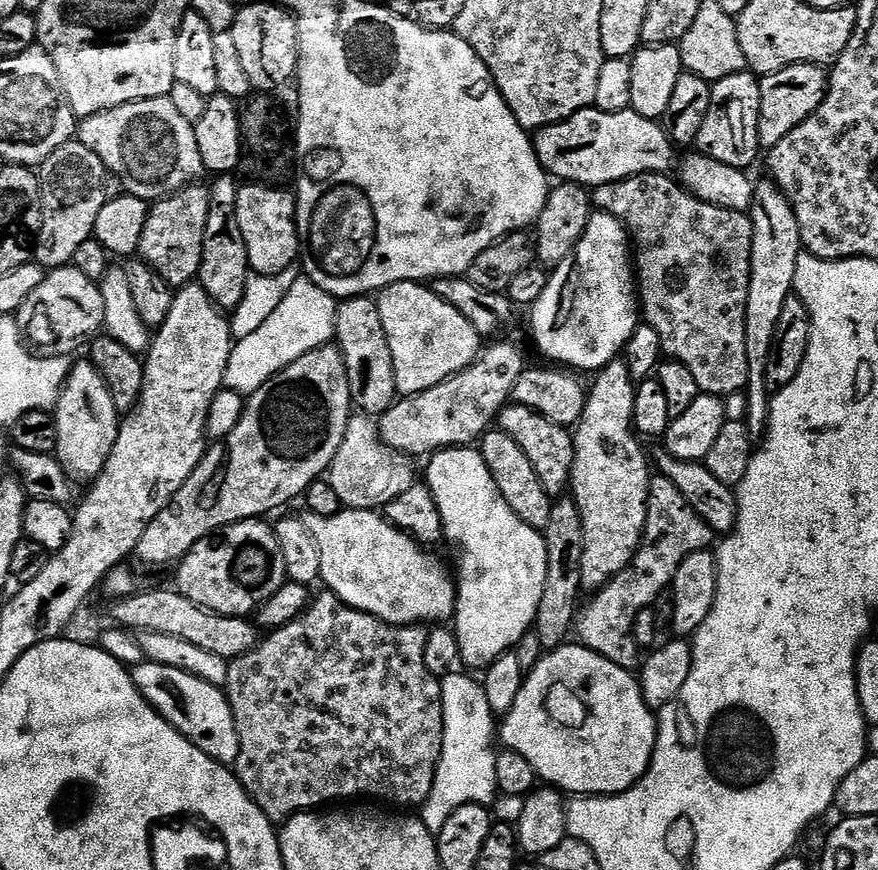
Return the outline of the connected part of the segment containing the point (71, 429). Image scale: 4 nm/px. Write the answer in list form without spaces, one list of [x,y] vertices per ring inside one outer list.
[[[91,362],[73,363],[69,367],[68,377],[54,409],[54,417],[57,426],[57,444],[54,455],[58,463],[63,466],[66,474],[73,482],[97,480],[102,474],[102,470],[106,466],[106,458],[110,458],[110,450],[118,438],[122,416],[115,408],[112,390],[107,381]]]

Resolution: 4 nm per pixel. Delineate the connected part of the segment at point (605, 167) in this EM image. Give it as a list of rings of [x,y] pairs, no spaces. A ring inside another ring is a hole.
[[[595,106],[583,108],[562,122],[539,129],[534,143],[538,162],[549,177],[569,184],[583,184],[589,190],[640,176],[643,172],[668,174],[674,168],[674,145],[663,127],[631,110],[604,112]]]

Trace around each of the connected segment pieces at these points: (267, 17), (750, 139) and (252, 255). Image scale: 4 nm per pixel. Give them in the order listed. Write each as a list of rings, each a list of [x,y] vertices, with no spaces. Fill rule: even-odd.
[[[276,2],[241,7],[237,11],[231,32],[234,34],[234,43],[238,46],[238,54],[246,66],[246,74],[257,93],[272,94],[275,93],[275,88],[280,88],[291,80],[293,83],[300,63],[300,43],[296,18],[288,9],[280,7]]]
[[[751,71],[730,74],[730,78],[722,78],[712,84],[710,111],[706,113],[706,122],[702,122],[702,130],[698,130],[695,147],[699,155],[714,158],[714,162],[726,162],[726,166],[734,166],[745,170],[751,169],[756,160],[756,152],[761,151],[758,138],[758,114],[760,113],[760,80]]]
[[[245,183],[238,194],[238,230],[246,242],[249,269],[257,276],[269,276],[297,263],[300,235],[296,229],[296,197],[284,188],[268,188],[265,184]]]

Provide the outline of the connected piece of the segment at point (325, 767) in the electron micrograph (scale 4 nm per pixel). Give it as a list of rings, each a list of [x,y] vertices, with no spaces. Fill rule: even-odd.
[[[321,591],[321,596],[311,601],[300,615],[286,626],[273,628],[246,654],[228,661],[228,677],[224,691],[234,714],[238,730],[238,758],[234,765],[236,777],[256,805],[273,822],[283,822],[298,812],[320,810],[331,800],[348,800],[351,796],[373,796],[376,800],[389,800],[392,804],[423,805],[434,786],[434,774],[440,761],[444,737],[444,711],[440,680],[426,670],[422,650],[426,650],[427,627],[419,624],[387,624],[365,612],[342,603],[333,592]]]

